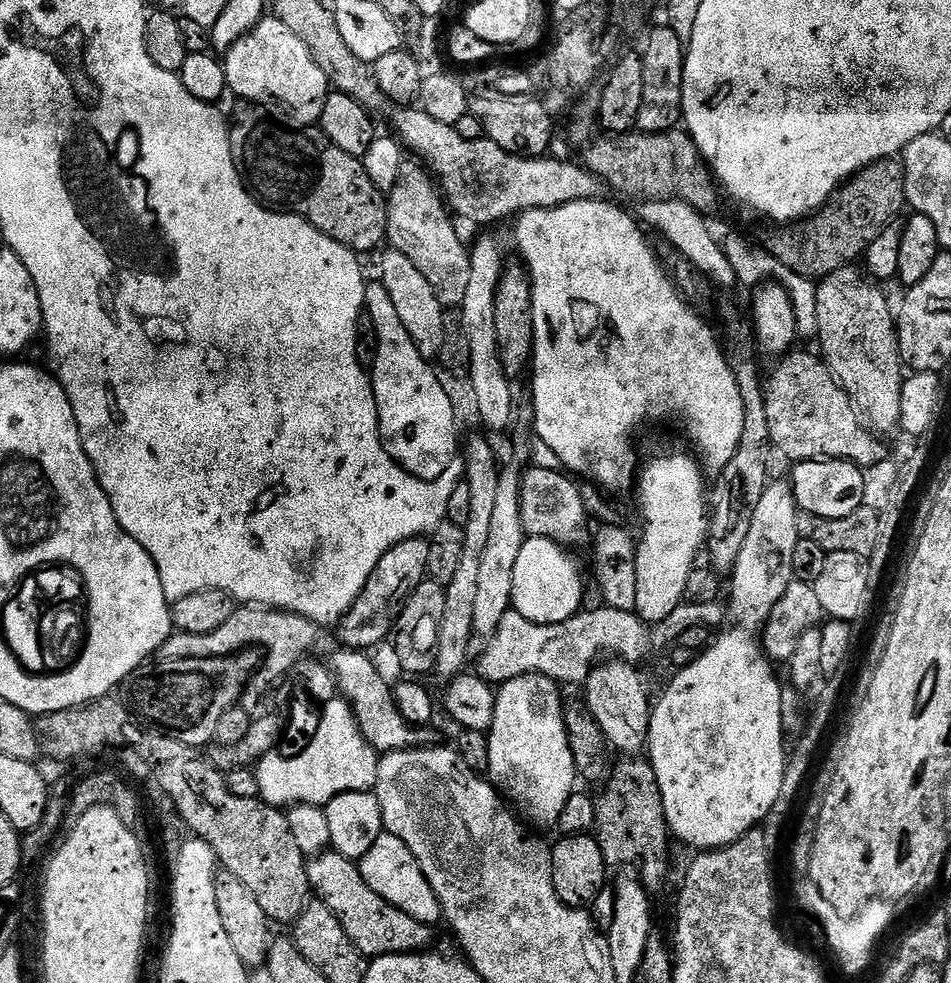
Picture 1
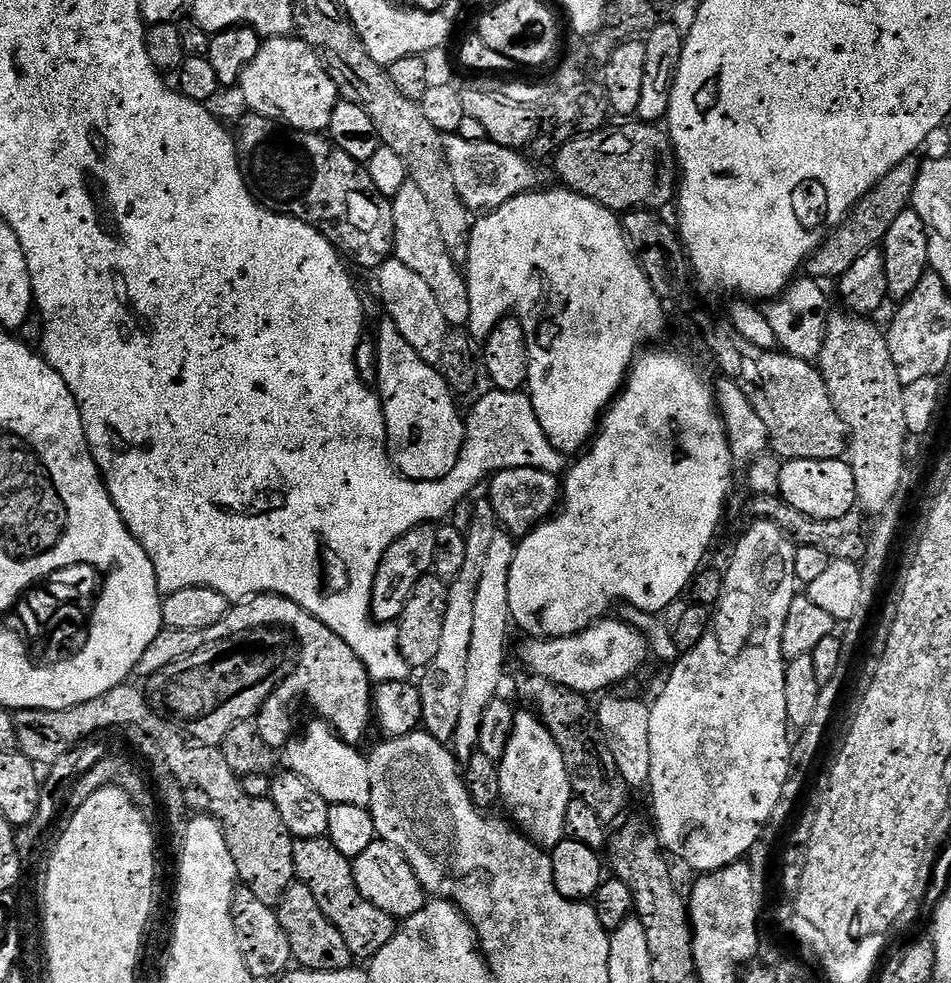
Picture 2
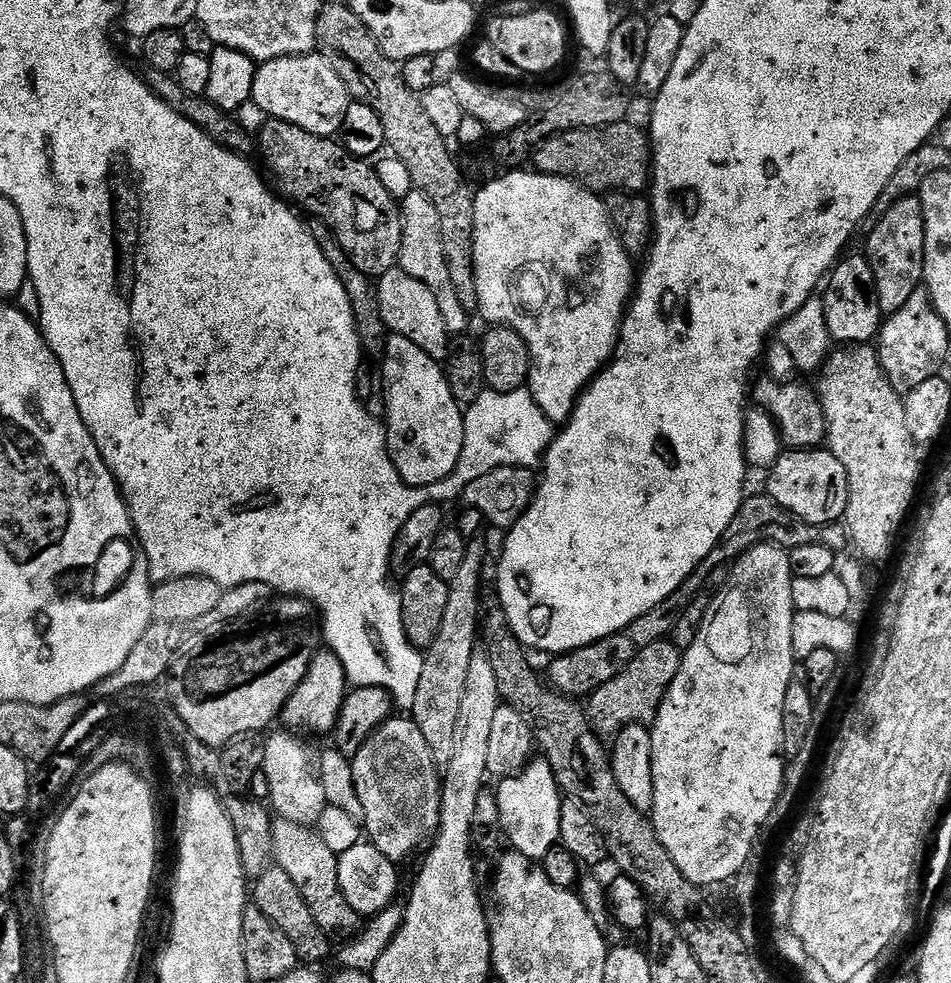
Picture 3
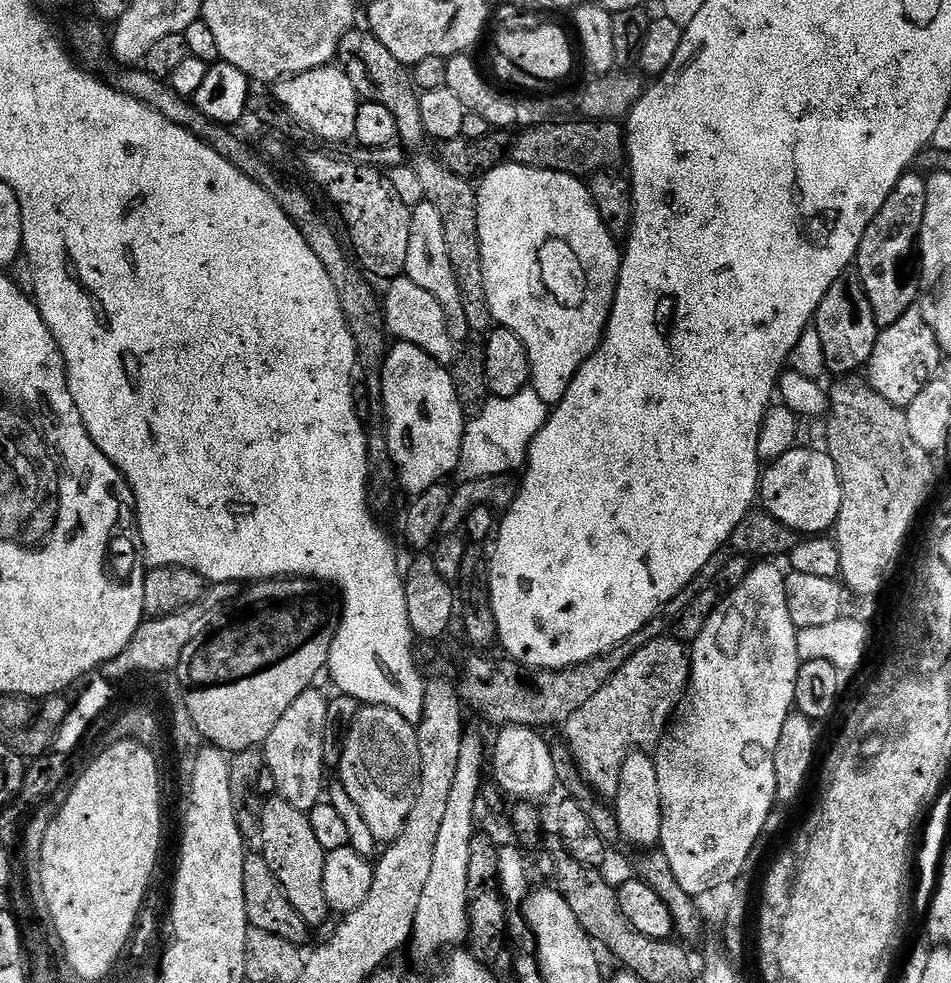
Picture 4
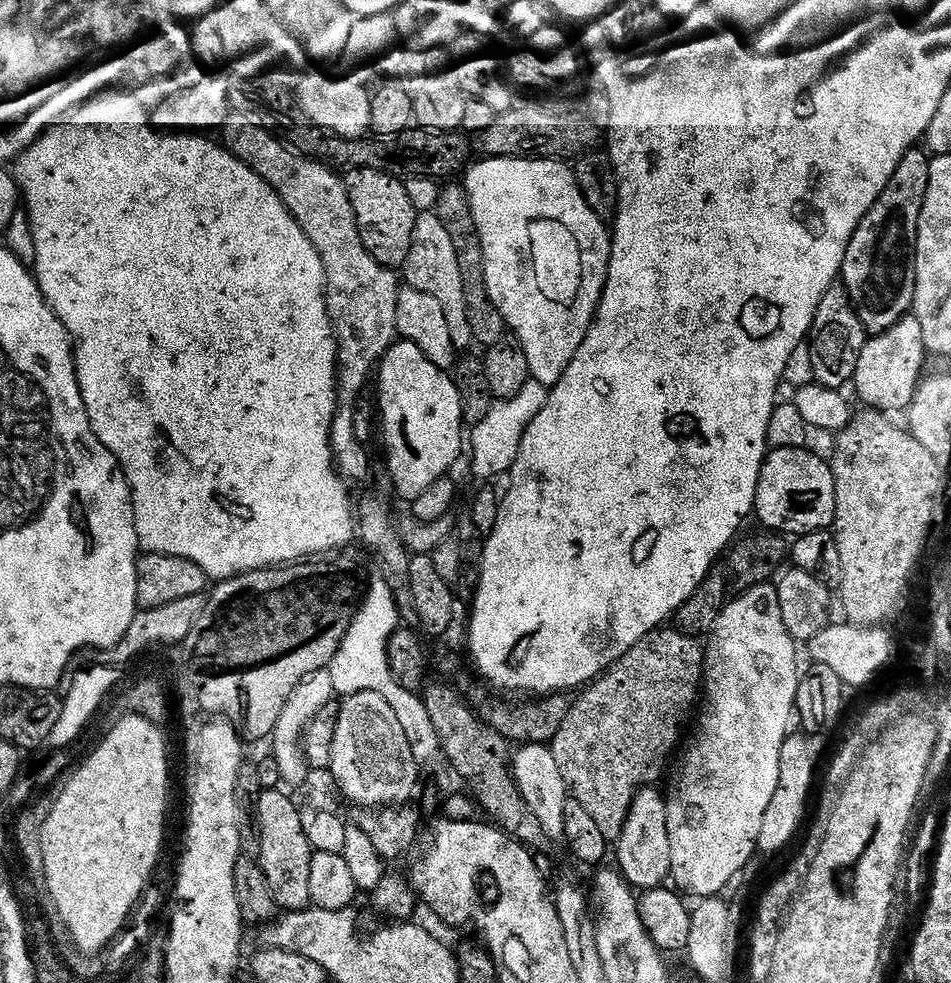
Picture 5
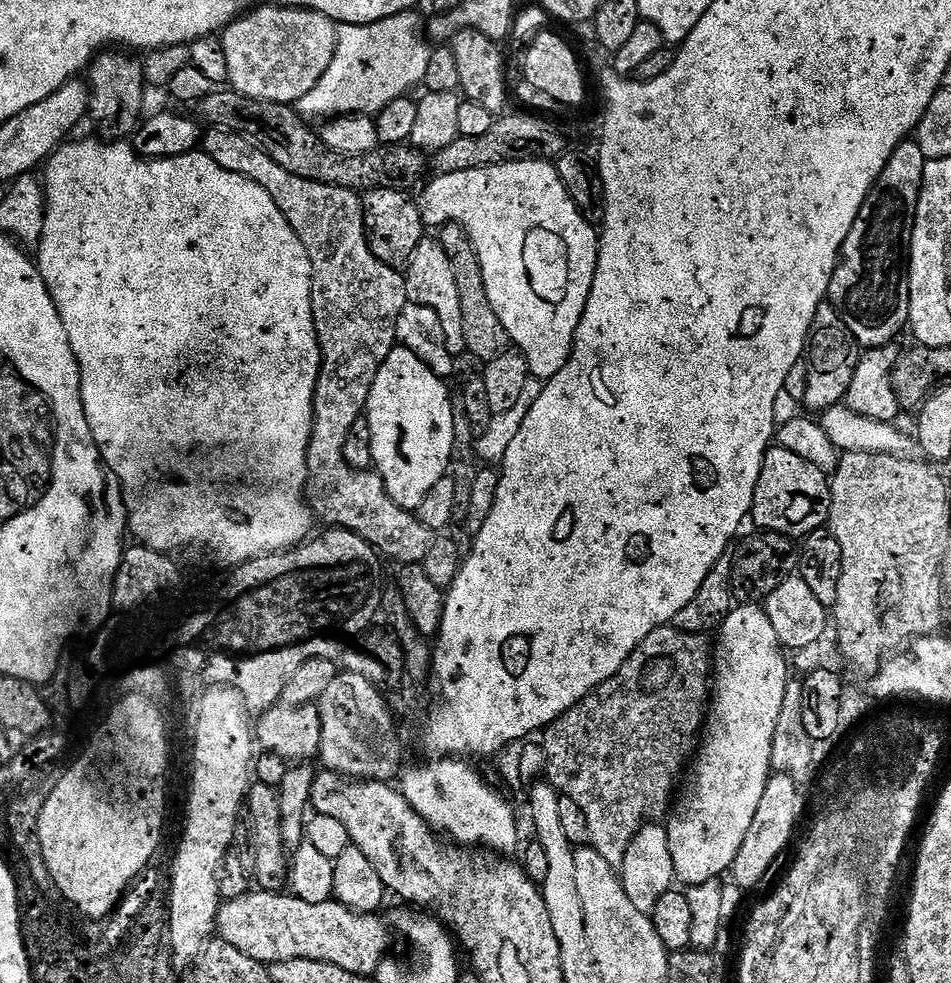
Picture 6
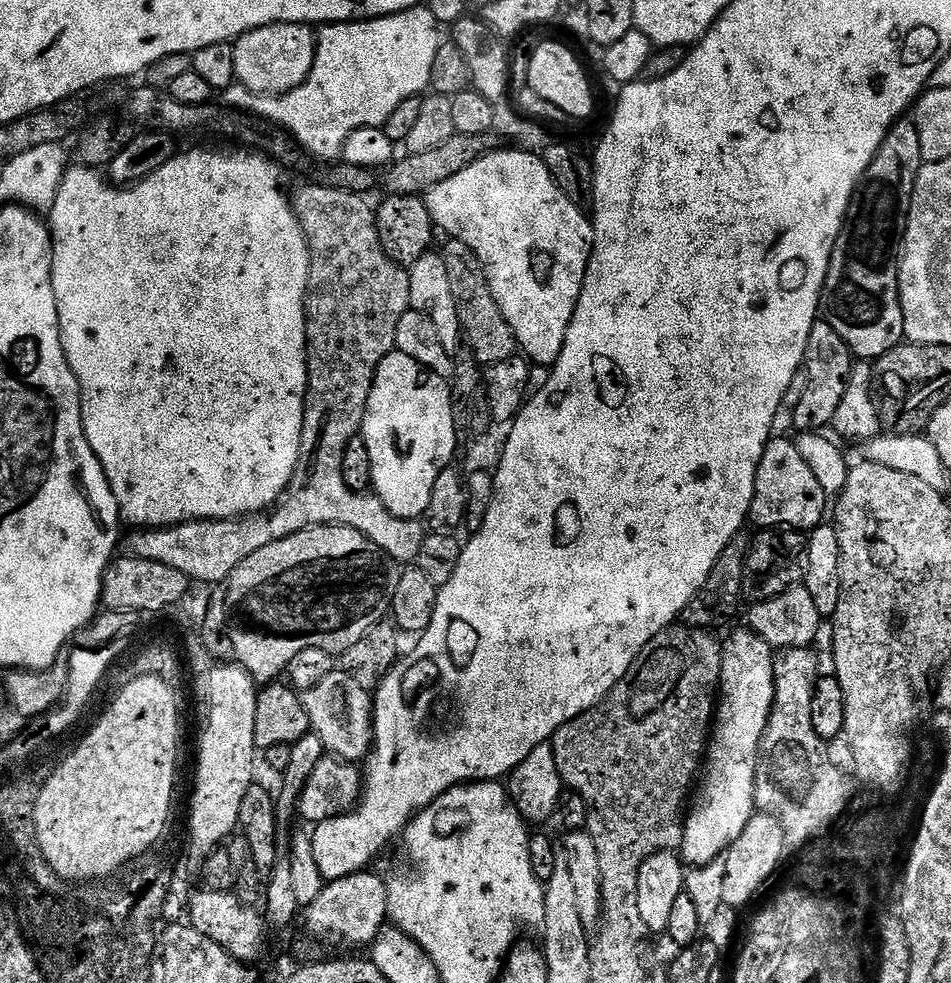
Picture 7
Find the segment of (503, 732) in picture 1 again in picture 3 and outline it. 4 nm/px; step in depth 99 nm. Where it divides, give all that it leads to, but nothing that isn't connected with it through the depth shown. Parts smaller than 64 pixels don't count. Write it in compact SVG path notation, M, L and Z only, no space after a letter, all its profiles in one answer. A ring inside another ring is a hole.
M543 758L533 759L519 775L508 777L499 781L496 786L496 801L498 802L500 828L504 832L504 837L513 851L522 853L524 857L540 862L543 861L546 853L550 849L557 847L561 834L561 806L564 798L553 771L547 760Z

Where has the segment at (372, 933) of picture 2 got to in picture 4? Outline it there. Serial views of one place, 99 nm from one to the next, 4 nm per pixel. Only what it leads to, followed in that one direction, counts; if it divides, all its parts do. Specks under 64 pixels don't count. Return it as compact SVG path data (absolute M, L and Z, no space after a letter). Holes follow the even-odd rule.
M269 799L263 805L258 848L266 858L266 866L270 866L274 878L278 878L290 906L302 914L308 925L316 926L330 916L326 890L322 890L326 853L314 834L314 826L310 826L309 813L294 810L294 806L285 800Z

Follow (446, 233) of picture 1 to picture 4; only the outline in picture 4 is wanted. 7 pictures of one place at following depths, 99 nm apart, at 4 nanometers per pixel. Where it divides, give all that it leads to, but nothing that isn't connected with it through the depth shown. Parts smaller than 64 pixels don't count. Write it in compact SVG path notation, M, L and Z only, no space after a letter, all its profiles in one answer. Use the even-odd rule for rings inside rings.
M425 202L412 209L410 247L406 250L404 275L418 282L422 290L427 290L429 294L434 294L434 298L438 298L438 306L442 306L442 314L446 314L446 326L450 330L450 338L464 342L464 339L470 336L466 322L466 306L460 293L456 271L450 262L450 249L446 246L446 229L442 226L438 206Z

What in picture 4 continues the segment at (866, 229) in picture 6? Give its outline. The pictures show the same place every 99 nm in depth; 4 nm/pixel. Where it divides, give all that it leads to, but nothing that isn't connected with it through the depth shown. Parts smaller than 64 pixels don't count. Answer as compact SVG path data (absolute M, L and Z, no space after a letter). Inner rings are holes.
M909 170L890 190L882 210L874 214L874 222L862 234L858 254L854 261L855 275L859 276L870 298L870 310L874 310L876 325L889 328L902 314L909 312L920 299L920 266L918 245L922 218L926 218L926 194L928 181L919 171Z

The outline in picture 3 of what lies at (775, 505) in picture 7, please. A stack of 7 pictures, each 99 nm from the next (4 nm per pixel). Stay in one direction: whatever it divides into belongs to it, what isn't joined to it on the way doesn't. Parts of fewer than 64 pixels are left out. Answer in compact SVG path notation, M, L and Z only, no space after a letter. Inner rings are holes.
M788 450L774 462L772 468L767 469L768 488L767 495L774 502L778 502L780 508L784 508L790 514L794 514L802 522L811 524L834 524L843 521L844 511L848 505L848 479L846 478L846 466L834 458L834 454L827 450Z

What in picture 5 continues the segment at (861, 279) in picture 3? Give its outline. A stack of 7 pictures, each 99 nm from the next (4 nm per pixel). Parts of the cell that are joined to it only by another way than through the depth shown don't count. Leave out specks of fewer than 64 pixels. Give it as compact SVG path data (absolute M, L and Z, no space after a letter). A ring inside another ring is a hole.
M843 283L829 286L818 302L812 331L806 341L813 363L813 378L822 388L844 390L855 381L858 358L864 349L866 333Z

